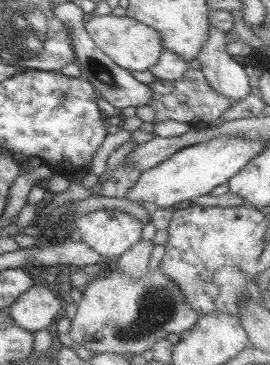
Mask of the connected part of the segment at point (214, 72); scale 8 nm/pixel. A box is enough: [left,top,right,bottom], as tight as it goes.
[194,26,252,106]

